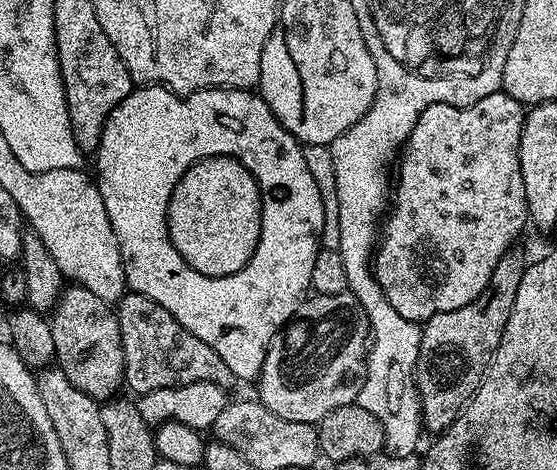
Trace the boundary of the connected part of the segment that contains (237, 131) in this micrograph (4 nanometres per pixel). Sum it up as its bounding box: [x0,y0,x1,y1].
[93,86,323,382]

